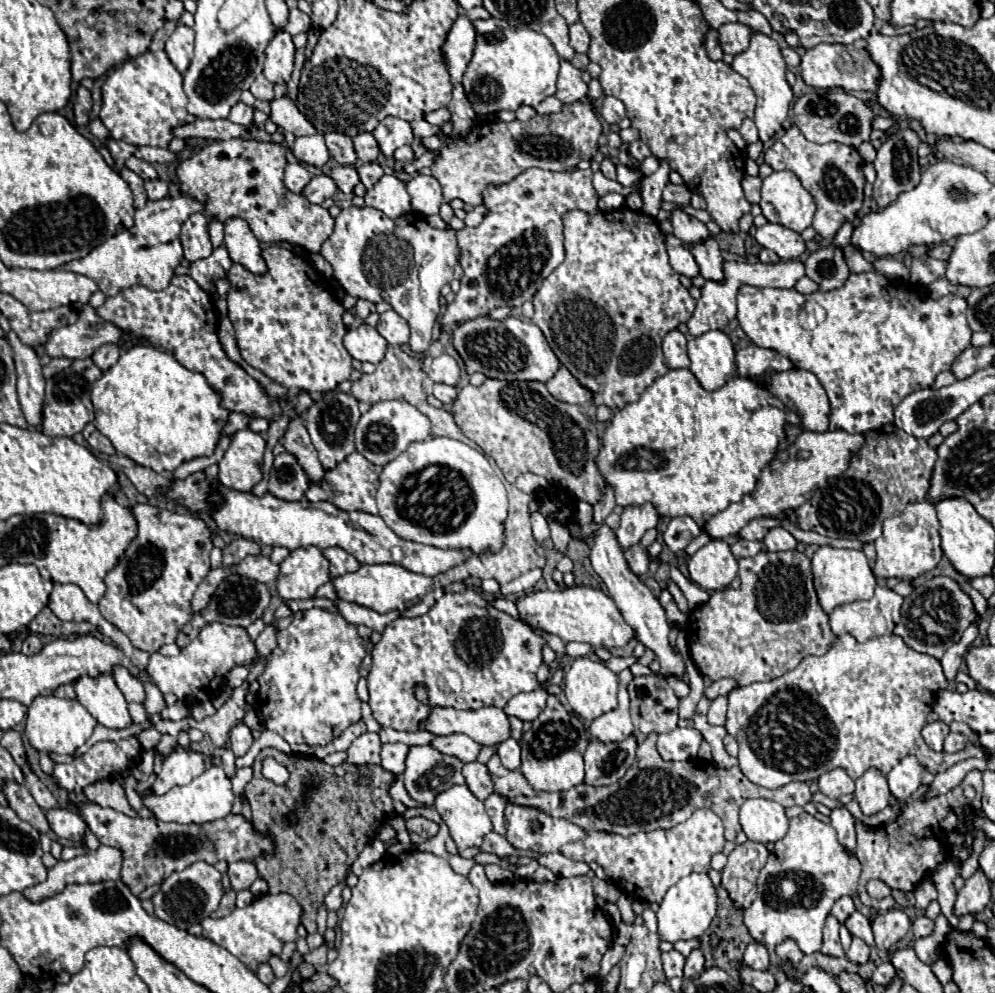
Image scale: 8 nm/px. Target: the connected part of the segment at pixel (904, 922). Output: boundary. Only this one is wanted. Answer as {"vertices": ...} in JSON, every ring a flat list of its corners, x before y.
{"vertices":[[890,909,886,913,878,913,876,921,872,923,876,947,880,951,888,951,890,945,900,941,910,927,912,923,902,909]]}

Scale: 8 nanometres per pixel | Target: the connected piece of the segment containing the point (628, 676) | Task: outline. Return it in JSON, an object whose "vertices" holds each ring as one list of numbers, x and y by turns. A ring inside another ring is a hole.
{"vertices":[[624,669,618,673,620,687,618,687,618,707,610,713,600,715,598,719,592,721,590,733,592,737,612,743,612,741,622,741,630,733,634,733,634,725,630,721,630,697,628,697,628,683,634,679,634,673,630,669]]}

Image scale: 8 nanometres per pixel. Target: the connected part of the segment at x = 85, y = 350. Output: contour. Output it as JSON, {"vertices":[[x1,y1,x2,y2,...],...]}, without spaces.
{"vertices":[[84,305,80,311,80,319,74,325,66,325,60,329,54,329,44,349,50,357,68,357,68,359,86,359,104,343,120,343,122,331,104,321,96,315,96,311,90,305]]}

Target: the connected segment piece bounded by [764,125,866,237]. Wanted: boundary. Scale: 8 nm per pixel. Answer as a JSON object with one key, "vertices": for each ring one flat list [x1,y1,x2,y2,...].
{"vertices":[[792,125,784,133,784,137,780,137,764,153,764,161,776,171,790,169,798,175,804,189,814,197,814,201,818,205,812,227,822,237,834,237,836,231,842,227,842,223,852,221,862,207,862,199,864,199,862,189,866,183,866,179,862,175,864,159,860,157,860,153,854,147,840,145,840,143,826,143,826,145,812,143,800,133,800,129,796,125]]}

